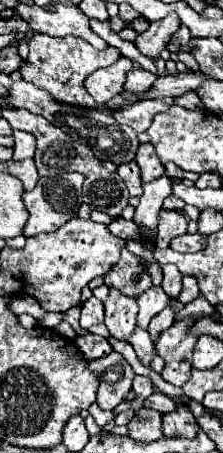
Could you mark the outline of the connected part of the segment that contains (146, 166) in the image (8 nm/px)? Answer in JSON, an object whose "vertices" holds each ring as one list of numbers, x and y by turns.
{"vertices":[[142,143,142,145,138,147,136,163,138,163,140,171,142,171,142,183,154,181,154,179,158,179,158,177,164,175,164,165,162,165,160,159,156,157,152,143]]}

